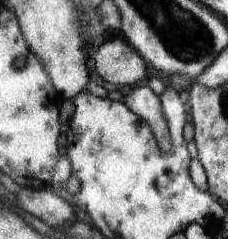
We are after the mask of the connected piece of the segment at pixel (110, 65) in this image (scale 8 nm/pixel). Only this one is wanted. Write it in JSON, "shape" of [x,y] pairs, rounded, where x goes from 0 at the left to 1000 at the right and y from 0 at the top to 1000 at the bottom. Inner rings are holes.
{"shape":[[[531,142],[482,155],[408,226],[430,305],[522,360],[601,360],[654,326],[645,251]]]}

